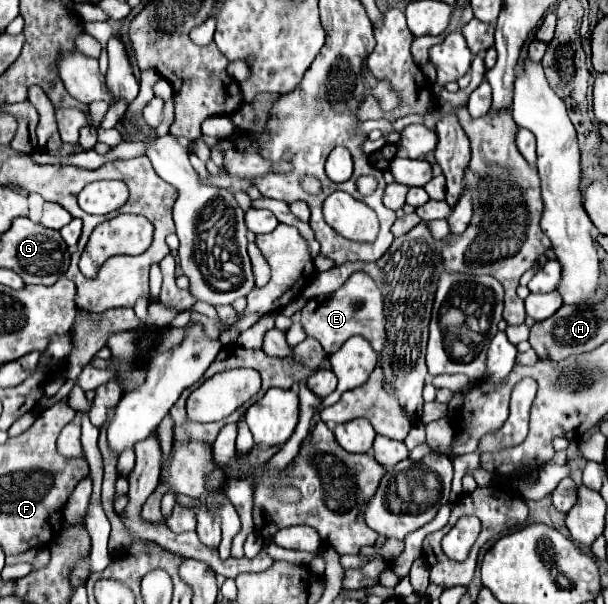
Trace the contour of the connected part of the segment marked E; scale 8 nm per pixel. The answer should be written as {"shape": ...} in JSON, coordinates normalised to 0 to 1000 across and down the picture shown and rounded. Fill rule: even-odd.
{"shape":[[[581,452],[558,482],[535,492],[508,495],[495,515],[495,538],[505,558],[518,558],[538,584],[558,581],[558,575],[577,558],[600,558],[610,575],[623,584],[633,571],[633,522],[630,522],[630,485],[604,452]]]}

